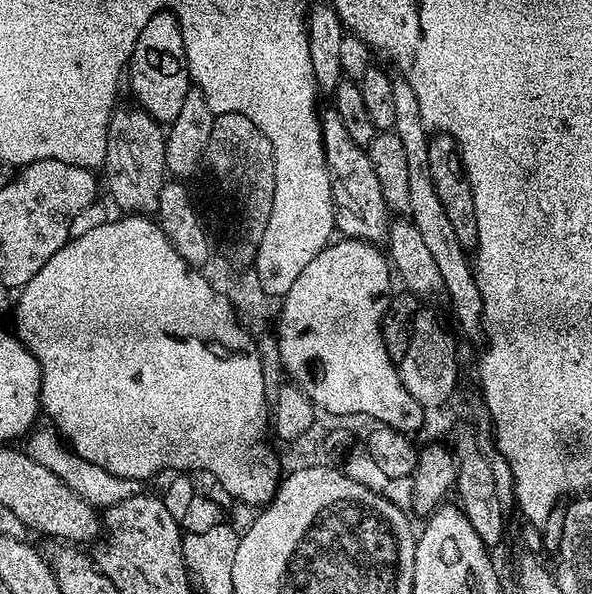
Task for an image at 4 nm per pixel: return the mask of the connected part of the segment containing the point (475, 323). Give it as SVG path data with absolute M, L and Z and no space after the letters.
M405 78L393 80L394 94L394 133L404 145L405 158L408 161L409 171L409 200L406 209L411 222L420 233L420 237L427 245L429 253L436 261L437 270L441 274L444 293L449 296L453 316L459 326L462 336L479 346L486 343L486 334L483 331L483 301L480 289L477 288L475 275L466 249L457 240L457 232L453 229L452 221L445 213L441 200L437 197L433 178L429 171L428 131L420 118L420 109L417 98L413 95L412 86Z

